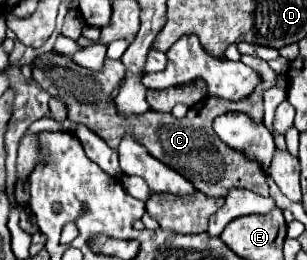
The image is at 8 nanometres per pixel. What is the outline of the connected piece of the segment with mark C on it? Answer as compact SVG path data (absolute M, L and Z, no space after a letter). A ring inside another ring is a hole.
M48 51L36 57L30 67L32 67L32 79L38 83L38 87L42 87L54 99L60 99L66 105L68 119L74 123L84 123L88 129L100 135L110 149L118 149L122 137L132 135L138 143L142 143L148 149L152 157L176 169L180 175L192 181L198 191L206 193L208 197L226 197L228 191L236 187L250 189L258 195L268 195L268 183L262 169L258 175L258 165L254 161L248 161L246 155L234 151L228 145L222 147L222 141L212 129L212 119L228 111L244 111L252 115L256 121L262 121L262 91L274 87L278 73L272 71L268 63L256 55L242 55L240 61L252 67L254 71L258 71L260 85L240 101L228 101L210 95L204 101L190 107L186 117L182 119L176 119L172 113L158 113L158 111L146 111L142 115L120 115L116 103L112 101L112 91L118 87L120 79L124 77L122 61L106 59L102 71L88 71L86 67L74 63L72 57L56 51Z

